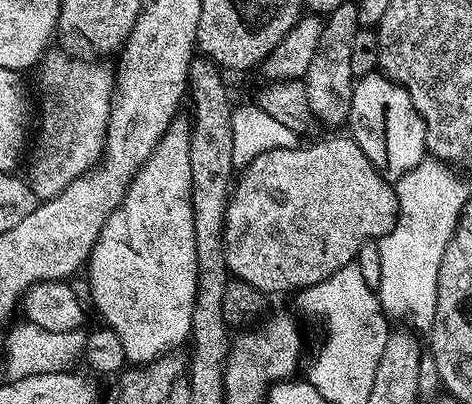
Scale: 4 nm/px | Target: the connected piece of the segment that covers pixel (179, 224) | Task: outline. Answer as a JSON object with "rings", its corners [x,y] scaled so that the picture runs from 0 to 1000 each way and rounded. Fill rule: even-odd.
{"rings":[[[375,290],[358,307],[333,366],[273,446],[273,463],[216,557],[184,644],[189,730],[208,775],[222,787],[220,807],[244,822],[252,844],[261,844],[261,874],[282,903],[318,899],[360,864],[381,861],[375,856],[403,837],[409,814],[405,785],[417,713],[417,649],[400,396],[403,322],[398,292]]]}

